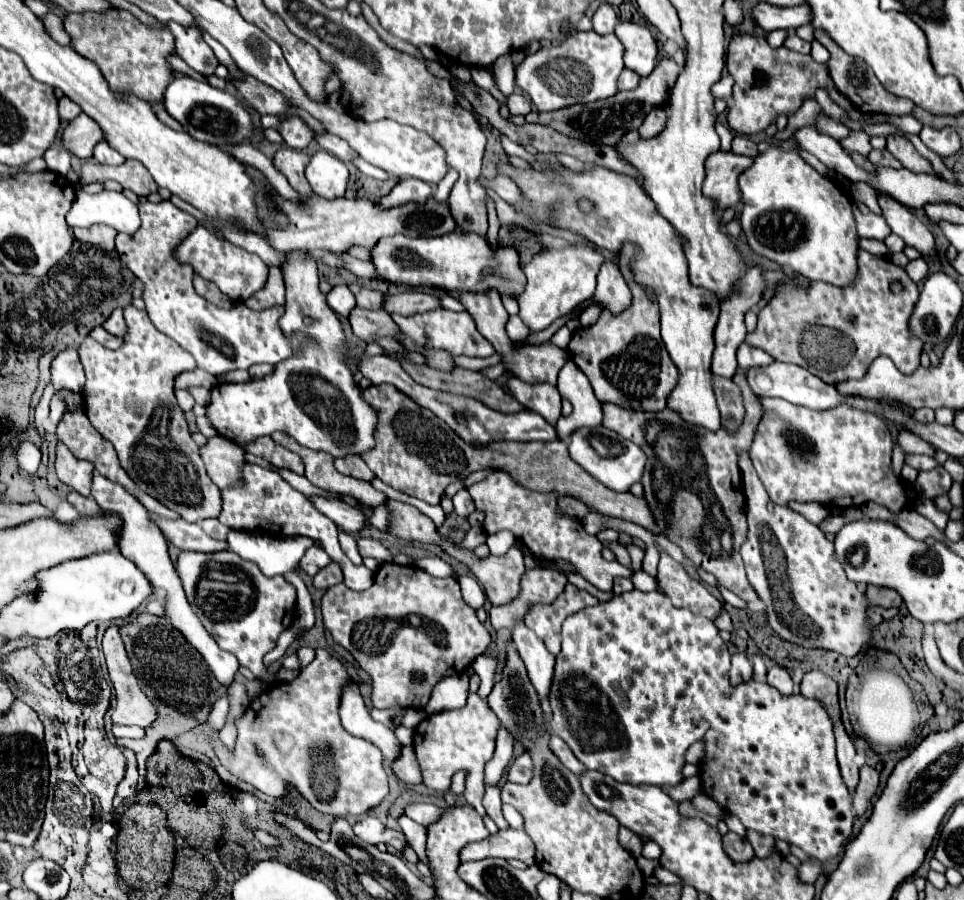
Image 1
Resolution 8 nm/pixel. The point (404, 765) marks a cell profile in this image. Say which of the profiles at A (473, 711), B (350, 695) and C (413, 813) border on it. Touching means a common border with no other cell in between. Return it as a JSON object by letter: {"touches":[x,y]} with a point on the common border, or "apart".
{"A":{"touches":[418,763]},"B":{"touches":[399,755]},"C":"apart"}

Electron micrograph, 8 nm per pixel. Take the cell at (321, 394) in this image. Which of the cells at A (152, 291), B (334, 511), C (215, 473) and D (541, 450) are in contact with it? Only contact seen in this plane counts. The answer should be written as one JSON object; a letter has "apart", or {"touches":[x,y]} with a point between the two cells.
{"A":{"touches":[290,336]},"B":"apart","C":{"touches":[231,440]},"D":{"touches":[375,422]}}

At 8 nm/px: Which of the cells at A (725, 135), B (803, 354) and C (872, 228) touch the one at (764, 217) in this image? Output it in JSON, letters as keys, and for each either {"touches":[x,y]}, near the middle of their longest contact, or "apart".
{"A":"apart","B":{"touches":[846,285]},"C":{"touches":[855,220]}}

